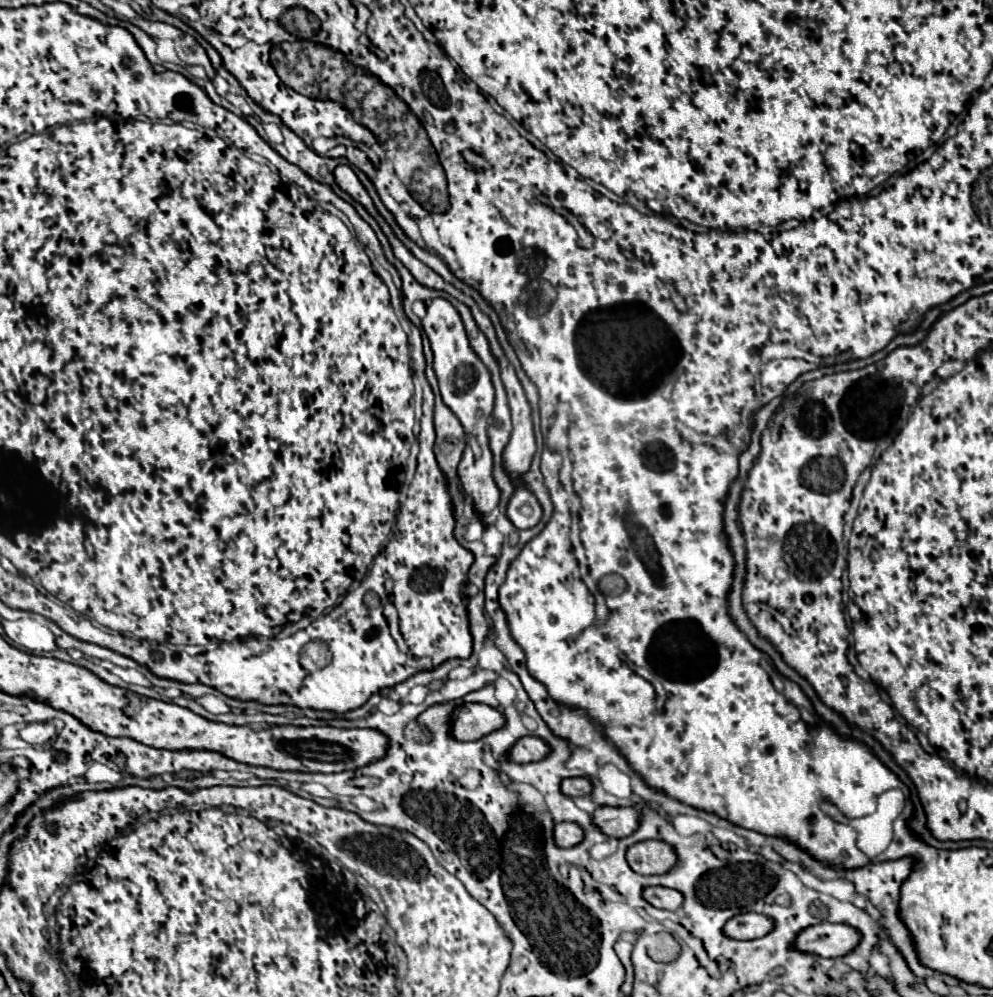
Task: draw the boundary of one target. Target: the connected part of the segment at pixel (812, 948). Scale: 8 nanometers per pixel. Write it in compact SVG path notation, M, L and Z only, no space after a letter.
M823 922L817 926L805 928L795 946L799 950L819 954L823 958L839 958L853 952L861 942L861 932L849 924L831 924Z

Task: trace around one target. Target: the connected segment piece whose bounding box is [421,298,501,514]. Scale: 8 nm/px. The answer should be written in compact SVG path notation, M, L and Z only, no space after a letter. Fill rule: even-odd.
M445 298L431 300L431 304L427 306L427 316L421 320L421 326L433 348L433 368L439 380L443 402L455 412L455 416L461 420L465 428L467 446L459 462L459 478L463 490L471 494L475 510L479 514L489 514L499 504L501 498L501 490L493 478L493 454L489 450L489 438L487 438L487 418L491 418L495 404L495 388L491 382L491 372L473 352L463 320L449 300Z

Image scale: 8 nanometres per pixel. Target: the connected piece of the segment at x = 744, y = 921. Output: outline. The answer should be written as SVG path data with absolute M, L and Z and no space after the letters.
M747 912L747 914L737 914L727 922L725 934L737 940L755 940L769 934L773 928L775 928L773 918L757 912Z

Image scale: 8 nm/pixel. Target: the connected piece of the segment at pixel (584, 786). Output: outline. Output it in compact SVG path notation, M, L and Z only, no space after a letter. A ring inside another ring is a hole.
M567 778L567 780L563 780L561 790L563 790L563 794L575 798L575 796L591 794L593 784L591 784L591 780L587 780L587 778Z

